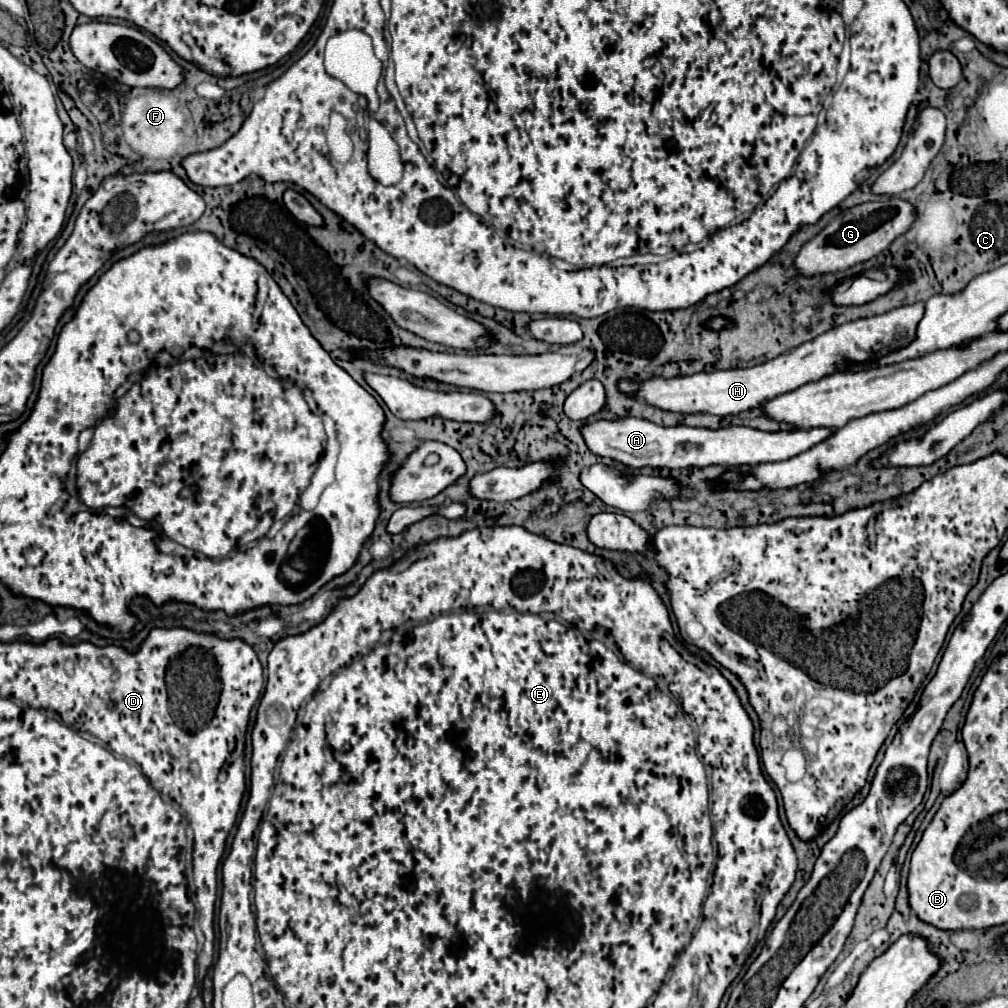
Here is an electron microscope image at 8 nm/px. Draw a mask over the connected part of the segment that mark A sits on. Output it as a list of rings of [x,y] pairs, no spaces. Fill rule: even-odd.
[[[623,418],[623,420],[597,420],[585,424],[581,434],[593,454],[613,458],[625,466],[633,468],[689,468],[689,466],[741,466],[741,464],[765,464],[765,462],[781,462],[789,460],[811,446],[819,444],[829,436],[827,428],[811,428],[811,430],[793,430],[793,432],[761,432],[745,426],[729,426],[721,430],[707,428],[689,428],[689,426],[657,426],[649,420],[641,418]]]

